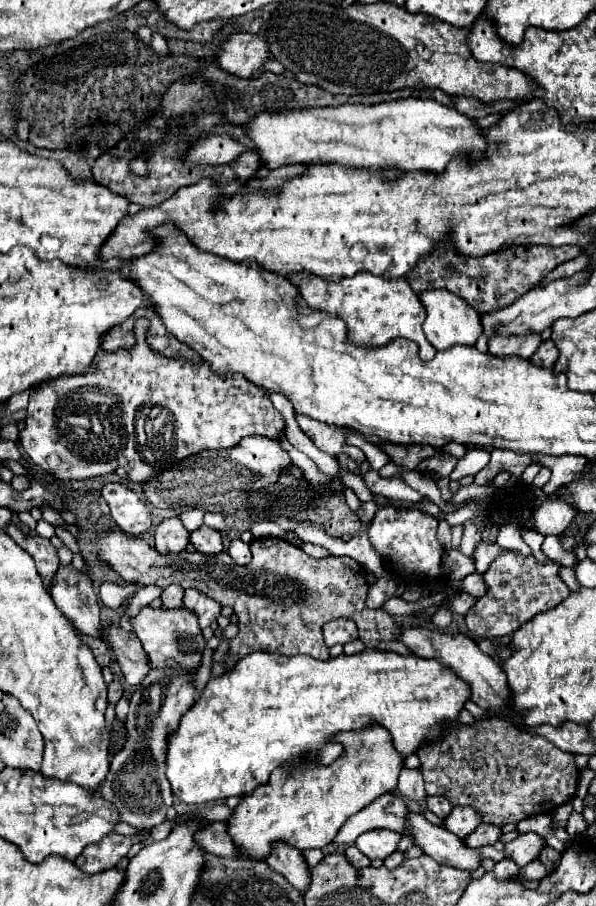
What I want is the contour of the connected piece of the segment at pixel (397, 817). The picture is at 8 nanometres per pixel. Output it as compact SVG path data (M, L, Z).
M382 794L372 804L362 808L358 814L348 818L348 822L340 828L332 844L354 844L354 840L366 832L376 828L386 828L394 832L404 832L406 828L406 806L404 802L394 794Z

